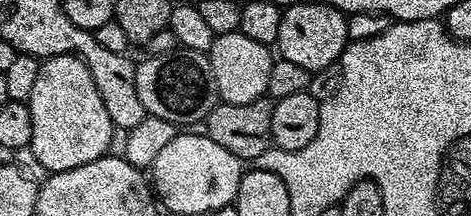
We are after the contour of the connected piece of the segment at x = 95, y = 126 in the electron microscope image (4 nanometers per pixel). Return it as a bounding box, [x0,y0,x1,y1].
[29,56,117,173]

